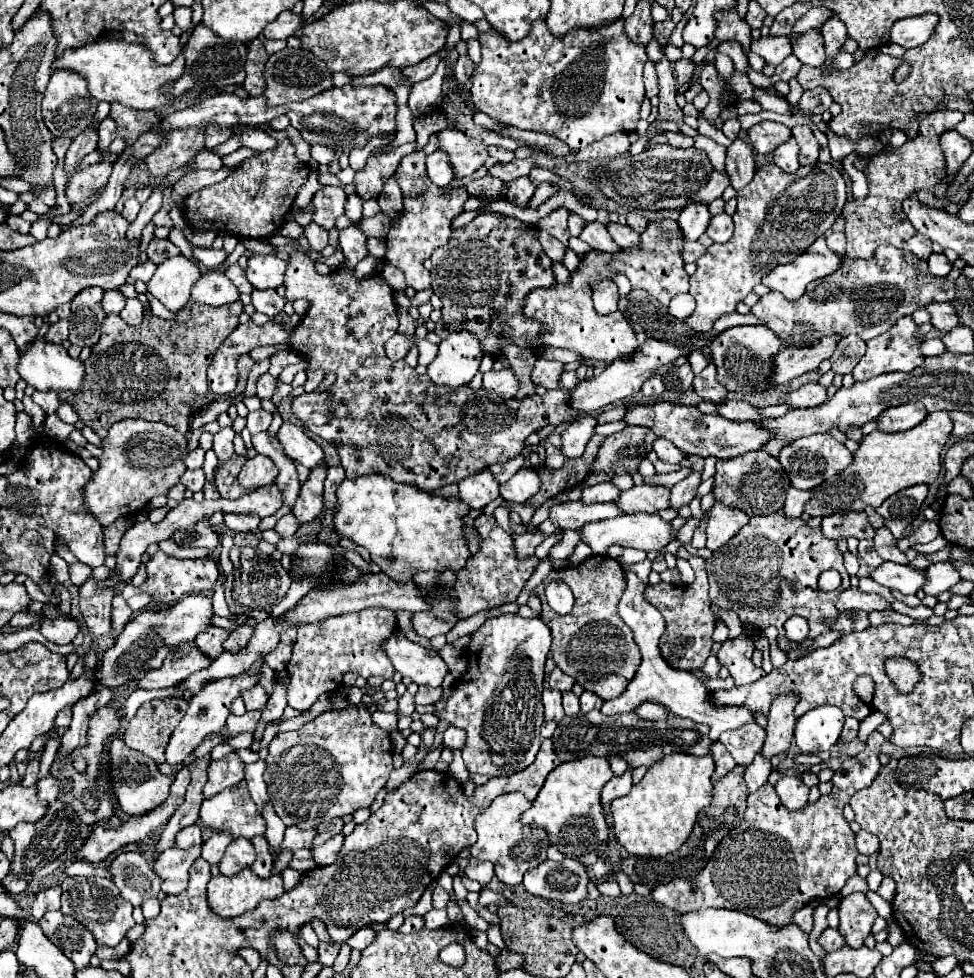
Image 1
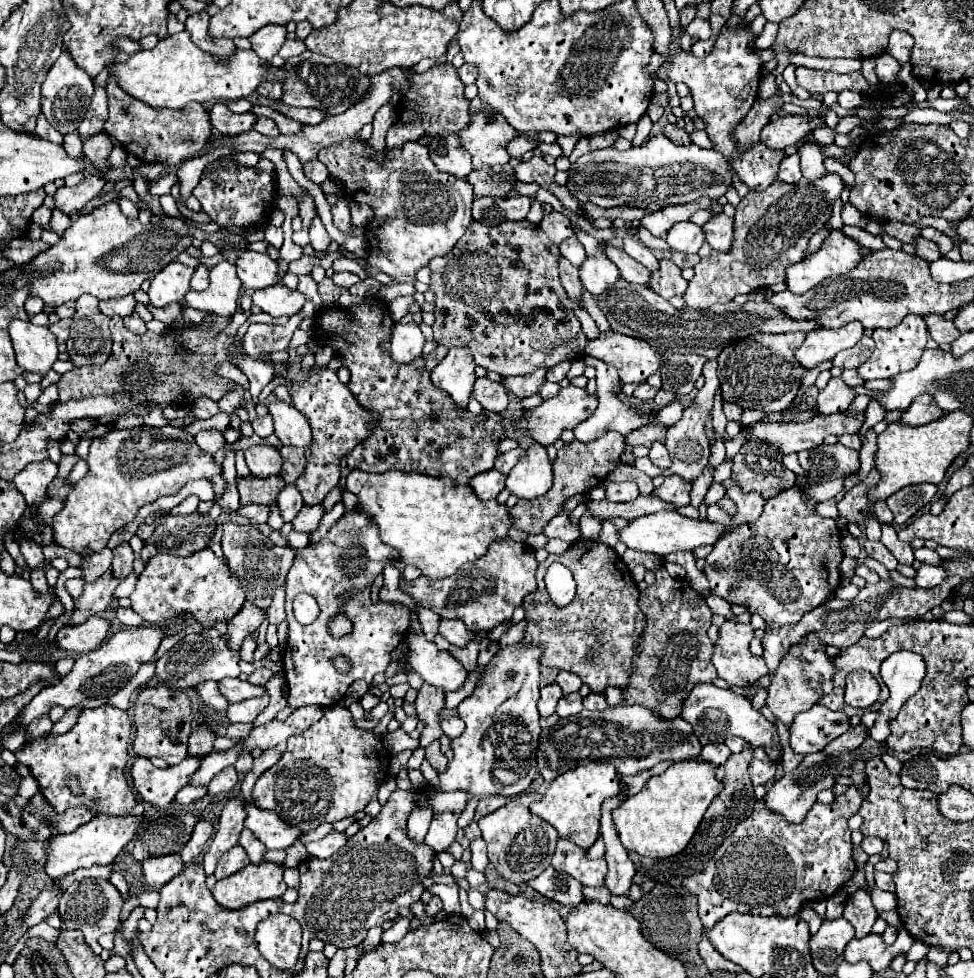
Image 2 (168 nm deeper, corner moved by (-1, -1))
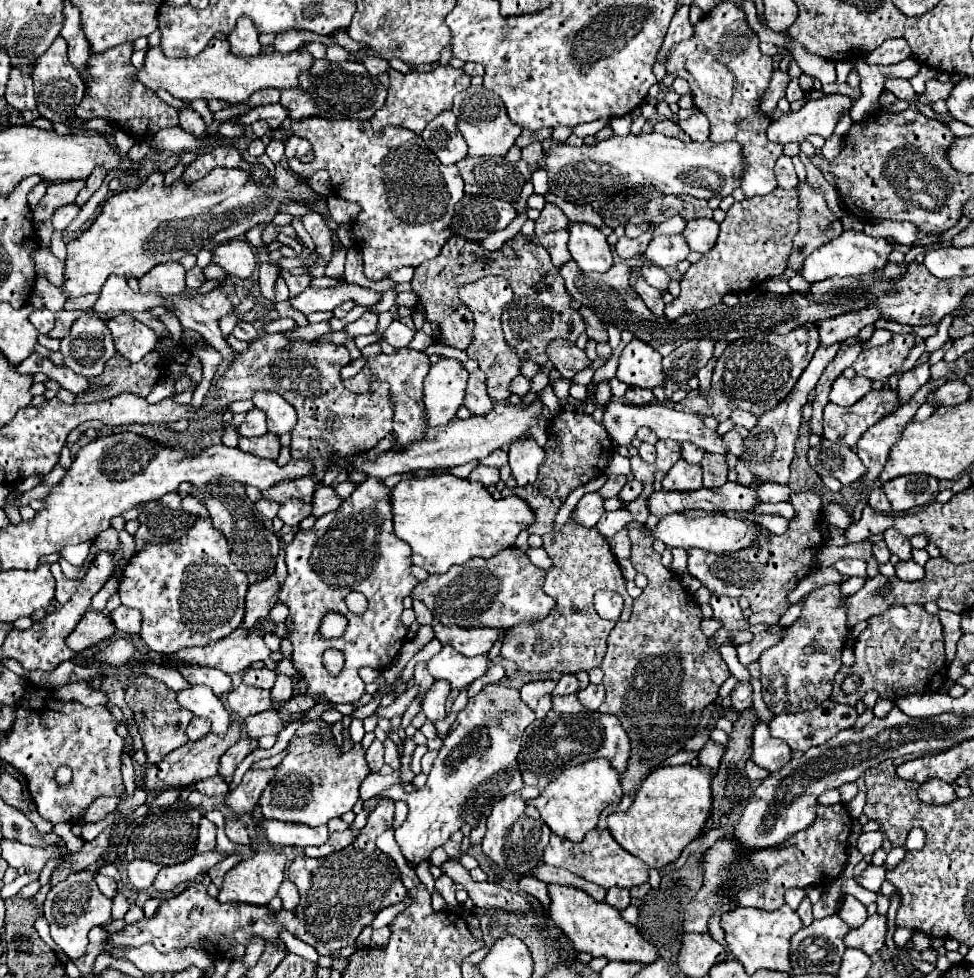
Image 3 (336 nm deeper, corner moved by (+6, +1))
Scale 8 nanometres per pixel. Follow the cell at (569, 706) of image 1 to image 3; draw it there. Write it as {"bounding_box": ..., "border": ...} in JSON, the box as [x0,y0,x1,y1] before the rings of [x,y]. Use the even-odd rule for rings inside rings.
{"bounding_box":[553,695,585,713],"border":[[[561,695],[561,697],[553,697],[553,711],[557,713],[579,713],[585,711],[585,707],[579,705],[575,695]]]}

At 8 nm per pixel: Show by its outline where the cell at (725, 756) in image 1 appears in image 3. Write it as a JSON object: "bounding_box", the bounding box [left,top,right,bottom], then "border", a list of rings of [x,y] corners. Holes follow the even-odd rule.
{"bounding_box":[697,739,725,775],"border":[[[709,739],[709,741],[705,743],[705,747],[699,751],[699,757],[697,757],[697,759],[699,759],[699,765],[711,767],[711,773],[715,775],[723,753],[725,753],[725,745],[719,745],[719,743],[715,743],[713,739]]]}

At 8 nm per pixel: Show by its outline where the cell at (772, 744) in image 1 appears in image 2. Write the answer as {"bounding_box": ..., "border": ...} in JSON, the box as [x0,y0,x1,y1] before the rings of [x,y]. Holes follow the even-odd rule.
{"bounding_box":[766,633,836,727],"border":[[[808,633],[806,641],[794,643],[788,649],[788,653],[782,657],[776,671],[770,673],[772,679],[768,687],[766,707],[774,713],[774,717],[778,717],[786,727],[790,727],[796,713],[816,705],[822,697],[826,697],[832,691],[834,673],[836,673],[836,667],[832,659],[826,655],[826,645],[818,639],[816,633]]]}

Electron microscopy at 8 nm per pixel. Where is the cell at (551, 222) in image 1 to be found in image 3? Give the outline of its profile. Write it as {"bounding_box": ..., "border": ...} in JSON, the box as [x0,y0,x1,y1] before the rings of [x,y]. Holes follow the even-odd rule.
{"bounding_box":[535,203,569,235],"border":[[[547,203],[545,209],[541,211],[541,217],[535,221],[535,235],[543,235],[549,231],[559,231],[559,229],[567,229],[569,219],[567,215],[553,203]]]}

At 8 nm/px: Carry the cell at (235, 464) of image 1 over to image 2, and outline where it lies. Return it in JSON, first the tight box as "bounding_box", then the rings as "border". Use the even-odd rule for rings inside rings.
{"bounding_box":[238,475,286,505],"border":[[[272,475],[265,479],[257,477],[238,479],[240,505],[250,505],[250,503],[272,505],[272,503],[276,503],[276,497],[284,485],[286,483],[281,475]]]}

